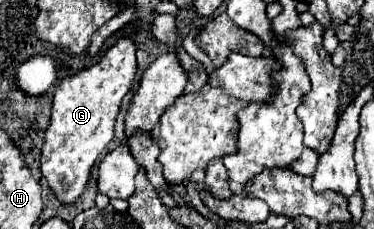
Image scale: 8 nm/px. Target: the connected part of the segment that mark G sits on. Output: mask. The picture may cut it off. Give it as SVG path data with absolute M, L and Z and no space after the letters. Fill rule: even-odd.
M121 37L93 67L79 71L57 87L51 107L51 121L41 149L41 173L63 205L71 205L81 197L95 159L113 139L115 117L119 113L121 99L131 89L135 71L135 43Z

